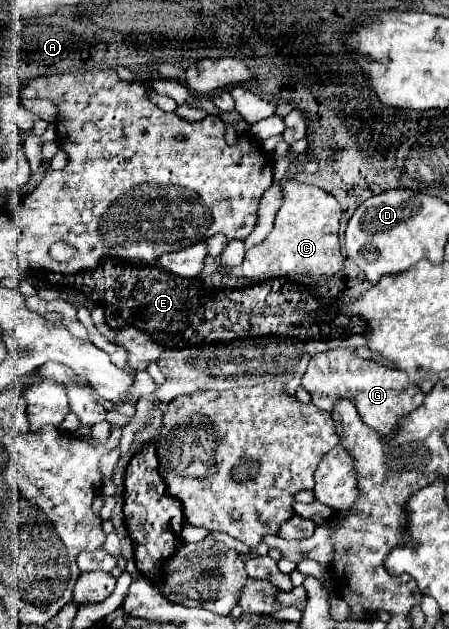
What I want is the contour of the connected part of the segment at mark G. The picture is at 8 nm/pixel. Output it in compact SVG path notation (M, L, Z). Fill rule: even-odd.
M335 348L311 356L309 368L303 376L303 388L314 399L314 405L325 412L331 412L335 400L339 398L353 400L353 404L357 404L361 420L381 436L393 434L401 418L421 406L425 398L425 394L421 396L421 390L417 386L411 386L407 382L405 372L391 370L379 362L365 360L357 356L357 352L351 348Z

